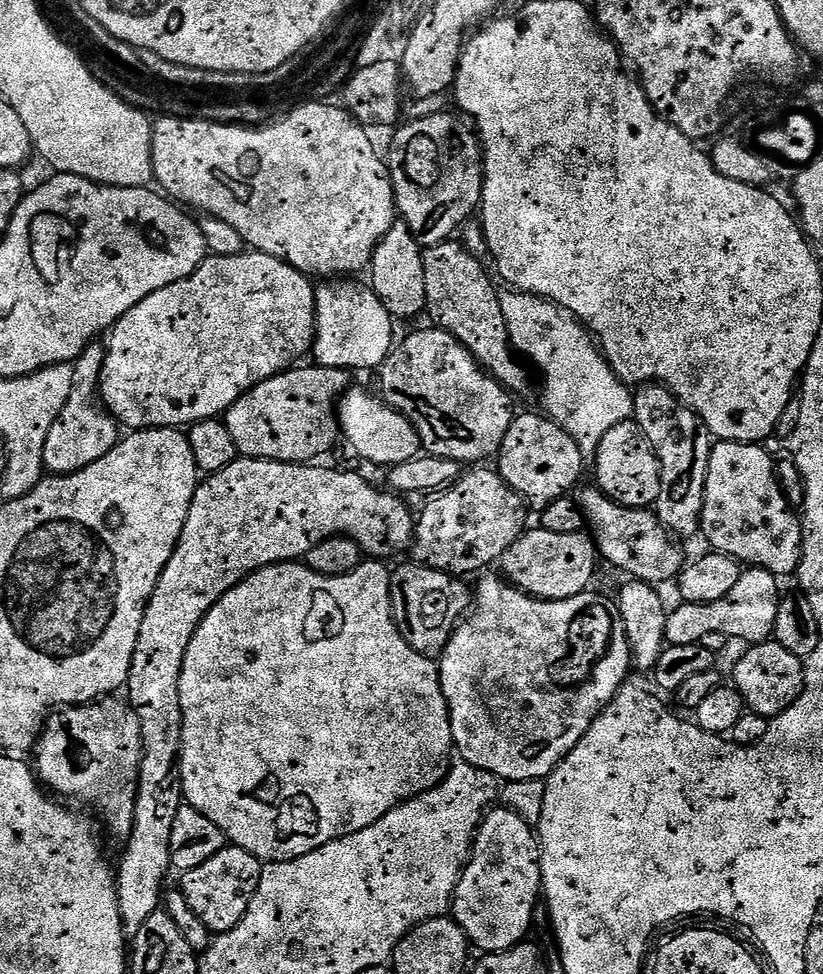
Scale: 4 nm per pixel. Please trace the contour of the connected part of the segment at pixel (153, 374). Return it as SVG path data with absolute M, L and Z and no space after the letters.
M245 250L236 256L226 257L209 255L200 264L200 269L193 276L174 282L138 302L128 311L115 326L110 329L106 340L106 355L104 357L104 373L100 376L100 399L104 407L125 429L143 430L145 428L179 428L197 424L200 420L215 420L223 417L238 398L242 398L251 388L266 382L279 372L286 372L304 355L309 355L316 338L316 288L313 281L290 266L285 260L274 258L265 252Z

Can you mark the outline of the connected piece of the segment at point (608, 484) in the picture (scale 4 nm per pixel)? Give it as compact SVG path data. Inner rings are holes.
M635 419L622 422L609 430L602 438L600 450L595 457L595 487L606 493L616 504L627 508L651 509L658 502L662 490L662 474L658 454L646 438L646 434L636 425Z

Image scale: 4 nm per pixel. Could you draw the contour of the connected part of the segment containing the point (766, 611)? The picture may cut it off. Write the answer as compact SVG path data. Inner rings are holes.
M749 567L741 571L738 582L734 582L734 590L726 594L726 598L718 598L718 602L709 604L690 604L680 602L668 613L666 640L668 644L690 646L698 644L706 634L726 634L729 641L745 640L745 645L762 644L773 639L778 618L778 606L782 599L781 581L770 570Z

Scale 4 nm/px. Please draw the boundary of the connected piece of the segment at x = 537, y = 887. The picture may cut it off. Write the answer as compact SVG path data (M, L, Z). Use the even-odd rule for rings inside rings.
M496 806L480 821L480 831L472 845L470 859L461 876L456 895L452 897L451 915L469 941L481 948L481 953L504 952L521 943L532 924L536 903L542 900L542 870L540 869L540 841L533 825L505 806Z

